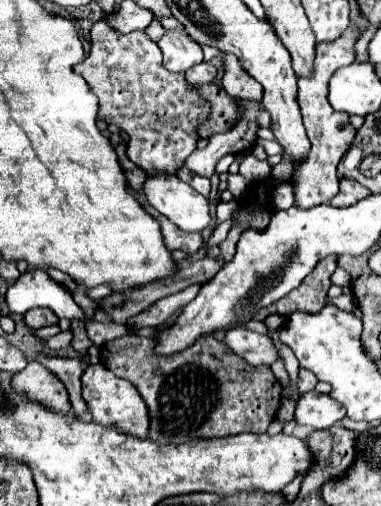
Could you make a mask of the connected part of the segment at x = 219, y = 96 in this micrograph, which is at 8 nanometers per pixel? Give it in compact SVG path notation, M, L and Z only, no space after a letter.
M202 85L200 89L194 87L194 91L210 105L210 113L208 119L198 127L198 135L201 138L208 138L212 133L220 133L227 131L238 121L238 109L236 109L236 101L222 93L222 87L216 85Z

